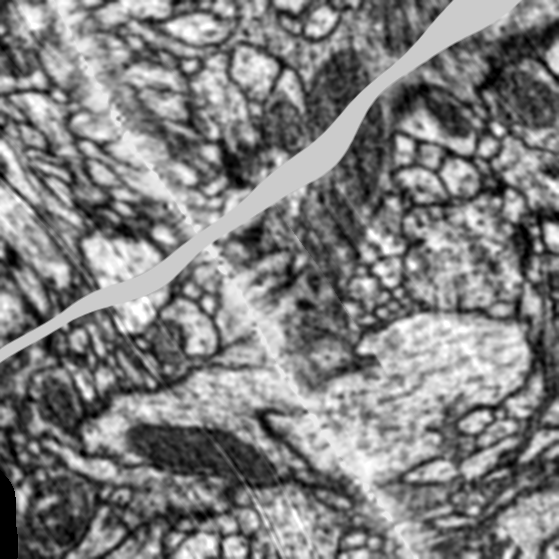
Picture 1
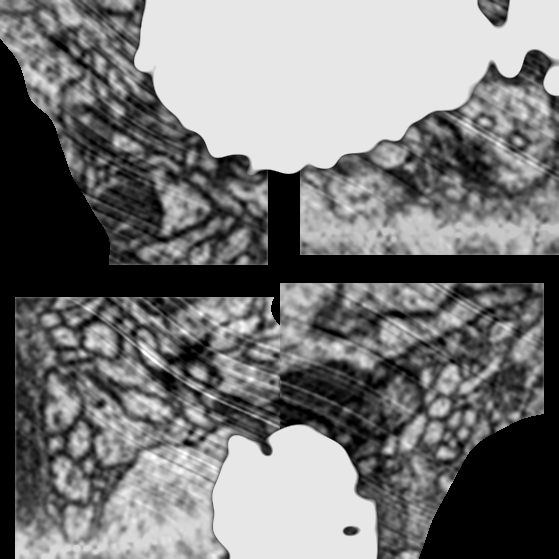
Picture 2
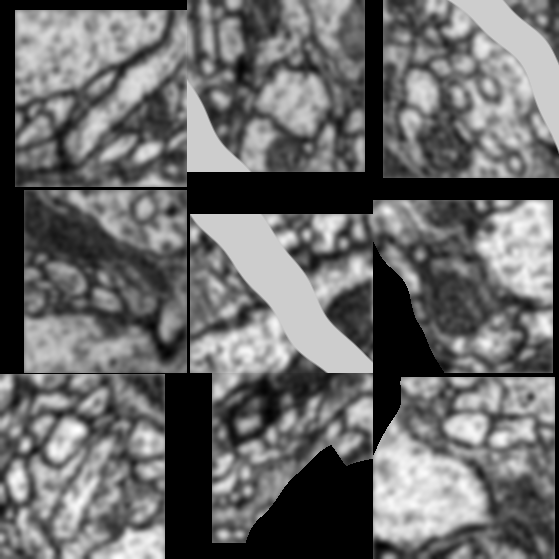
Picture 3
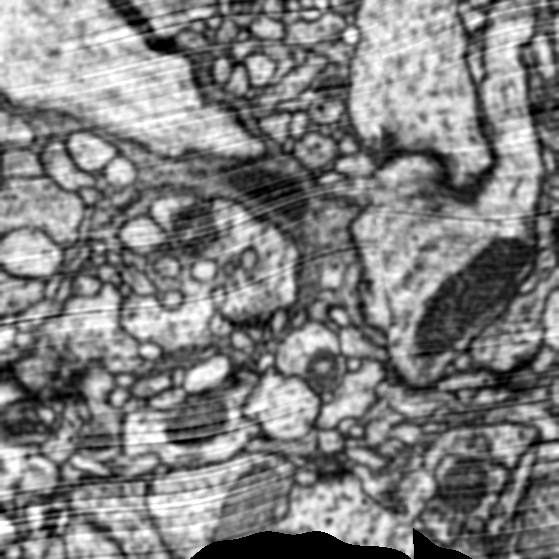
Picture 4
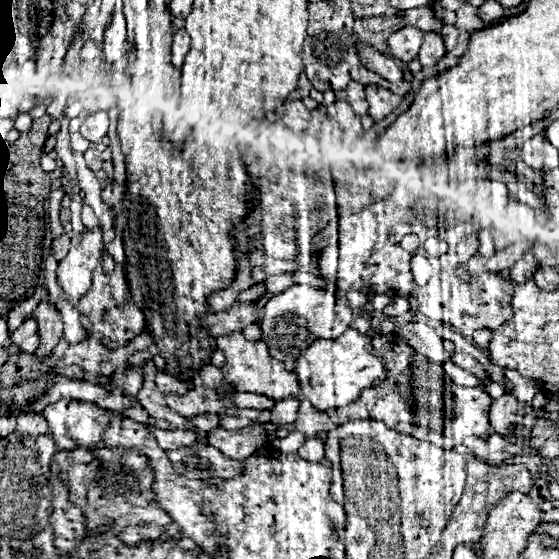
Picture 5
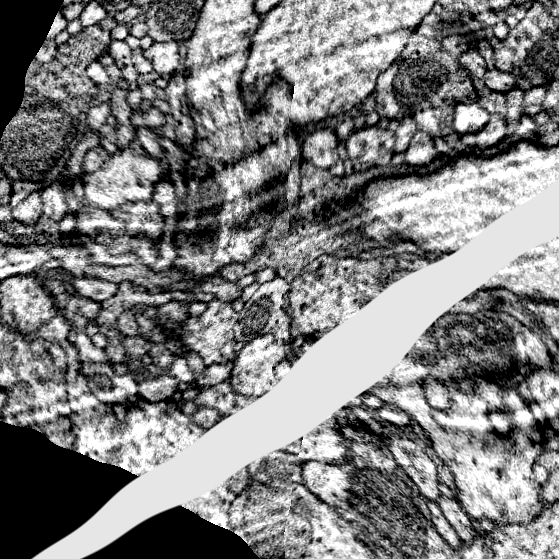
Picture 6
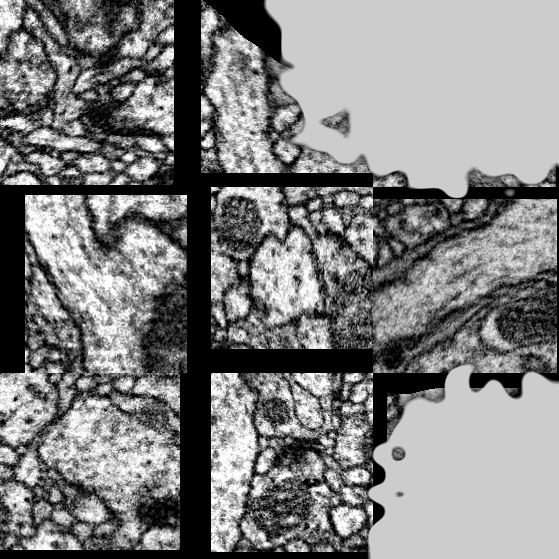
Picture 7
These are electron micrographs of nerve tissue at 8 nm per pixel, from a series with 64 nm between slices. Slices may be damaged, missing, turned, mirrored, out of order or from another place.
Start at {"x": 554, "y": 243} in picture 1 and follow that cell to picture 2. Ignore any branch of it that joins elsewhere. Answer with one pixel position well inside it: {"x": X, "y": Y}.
{"x": 197, "y": 371}

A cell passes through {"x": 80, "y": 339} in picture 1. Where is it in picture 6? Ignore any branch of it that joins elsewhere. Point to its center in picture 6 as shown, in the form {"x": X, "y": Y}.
{"x": 212, "y": 374}

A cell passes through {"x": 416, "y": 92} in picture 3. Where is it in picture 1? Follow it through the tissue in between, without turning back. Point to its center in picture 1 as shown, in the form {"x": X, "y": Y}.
{"x": 256, "y": 71}

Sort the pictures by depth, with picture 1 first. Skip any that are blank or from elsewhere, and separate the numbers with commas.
1, 2, 3, 4, 5, 6, 7

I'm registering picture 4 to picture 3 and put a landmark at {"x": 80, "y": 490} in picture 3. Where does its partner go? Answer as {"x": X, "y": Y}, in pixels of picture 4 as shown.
{"x": 299, "y": 81}

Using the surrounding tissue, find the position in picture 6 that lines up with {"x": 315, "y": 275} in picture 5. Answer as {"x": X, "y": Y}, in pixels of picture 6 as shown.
{"x": 287, "y": 302}

